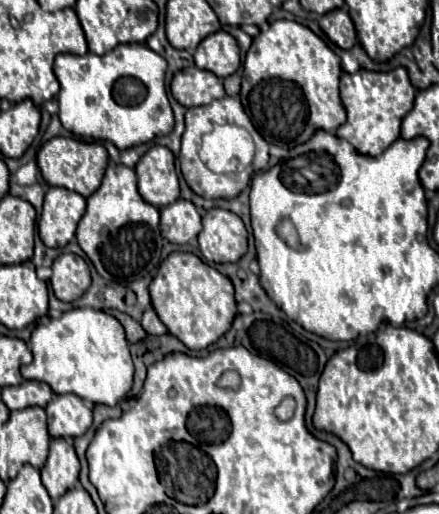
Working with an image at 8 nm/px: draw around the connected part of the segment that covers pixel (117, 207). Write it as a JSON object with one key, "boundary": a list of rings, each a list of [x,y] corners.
{"boundary":[[[110,163],[102,185],[88,197],[88,207],[78,223],[76,239],[102,279],[130,283],[150,275],[160,265],[162,237],[158,223],[160,213],[140,197],[134,171],[126,165]]]}

